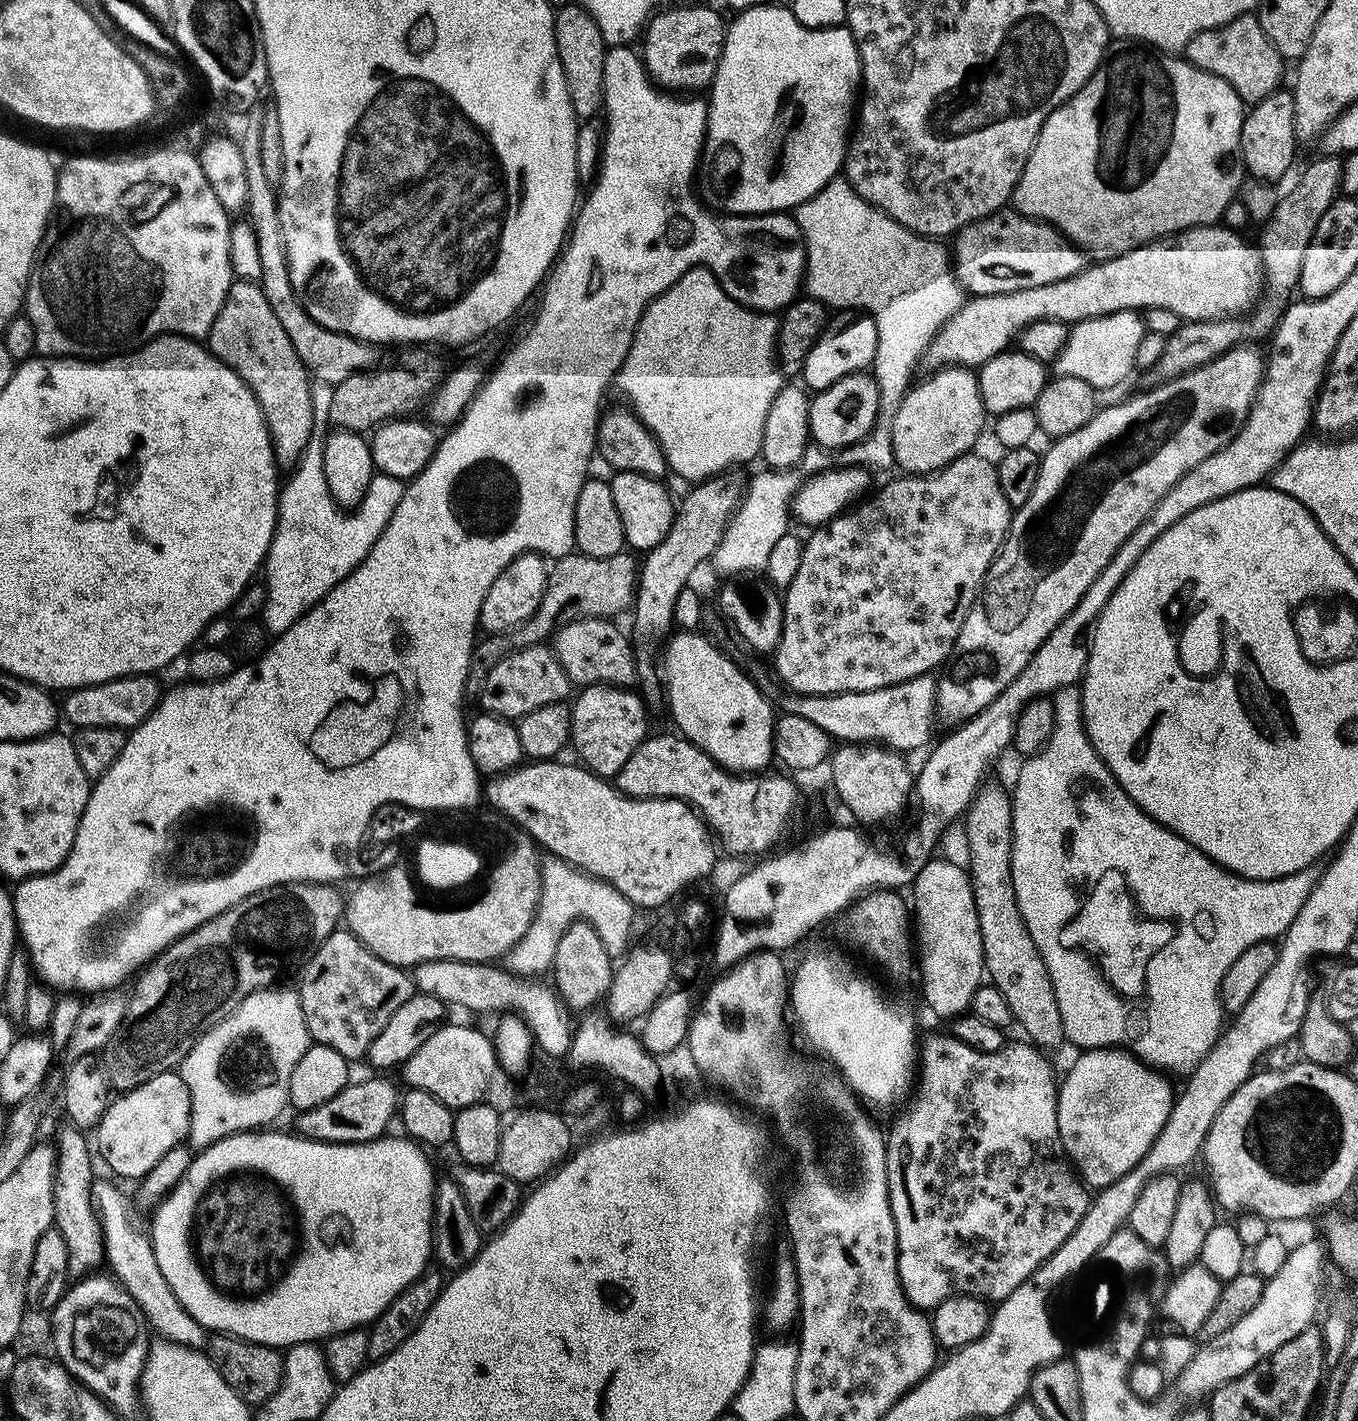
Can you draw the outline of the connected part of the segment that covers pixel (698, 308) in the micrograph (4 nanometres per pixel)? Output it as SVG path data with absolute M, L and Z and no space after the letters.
M703 266L691 268L674 284L656 297L640 319L636 328L634 342L627 352L622 367L617 372L615 385L630 400L629 405L634 413L648 425L650 431L656 435L660 445L664 447L664 454L668 457L668 467L673 472L684 475L691 482L706 480L715 476L726 468L742 466L746 462L759 457L763 449L766 414L769 413L770 403L778 390L784 385L784 374L776 359L776 325L771 315L759 314L745 308L743 304L729 298L717 278L708 268Z

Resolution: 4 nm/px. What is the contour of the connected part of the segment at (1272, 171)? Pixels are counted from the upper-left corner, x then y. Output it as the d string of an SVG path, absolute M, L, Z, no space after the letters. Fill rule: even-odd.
M1275 90L1245 111L1240 131L1240 159L1249 177L1280 182L1296 160L1296 144L1296 111L1291 91Z

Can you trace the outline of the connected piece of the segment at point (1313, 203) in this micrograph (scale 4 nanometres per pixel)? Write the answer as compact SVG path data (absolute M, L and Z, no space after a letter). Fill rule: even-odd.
M1320 154L1317 160L1310 161L1305 166L1304 173L1297 178L1296 185L1285 196L1283 193L1277 199L1272 215L1263 221L1264 233L1260 236L1260 244L1258 243L1264 270L1263 296L1250 314L1181 323L1178 331L1165 339L1162 358L1158 358L1150 369L1153 381L1173 380L1175 376L1200 368L1234 347L1260 342L1256 340L1267 341L1271 337L1280 321L1280 315L1297 291L1302 270L1302 254L1316 229L1318 218L1322 218L1322 214L1338 199L1341 163L1341 157L1336 154Z

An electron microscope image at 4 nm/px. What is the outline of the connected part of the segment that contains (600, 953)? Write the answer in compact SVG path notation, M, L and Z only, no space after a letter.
M573 920L562 934L562 938L558 938L558 946L554 950L550 969L550 976L556 979L554 988L560 999L573 1013L584 1014L595 1009L611 988L613 971L613 957L609 956L606 946L602 946L598 930L594 930L590 922Z

